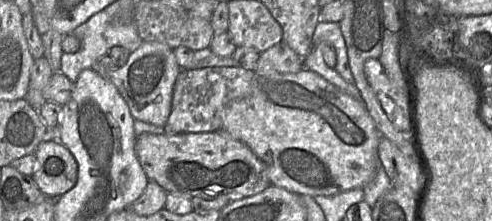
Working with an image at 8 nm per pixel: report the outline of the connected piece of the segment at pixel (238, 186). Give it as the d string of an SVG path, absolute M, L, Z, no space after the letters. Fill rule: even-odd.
M223 132L175 135L143 133L136 138L135 151L149 180L156 182L170 194L205 199L225 197L229 203L254 196L271 186L266 165L247 145Z

